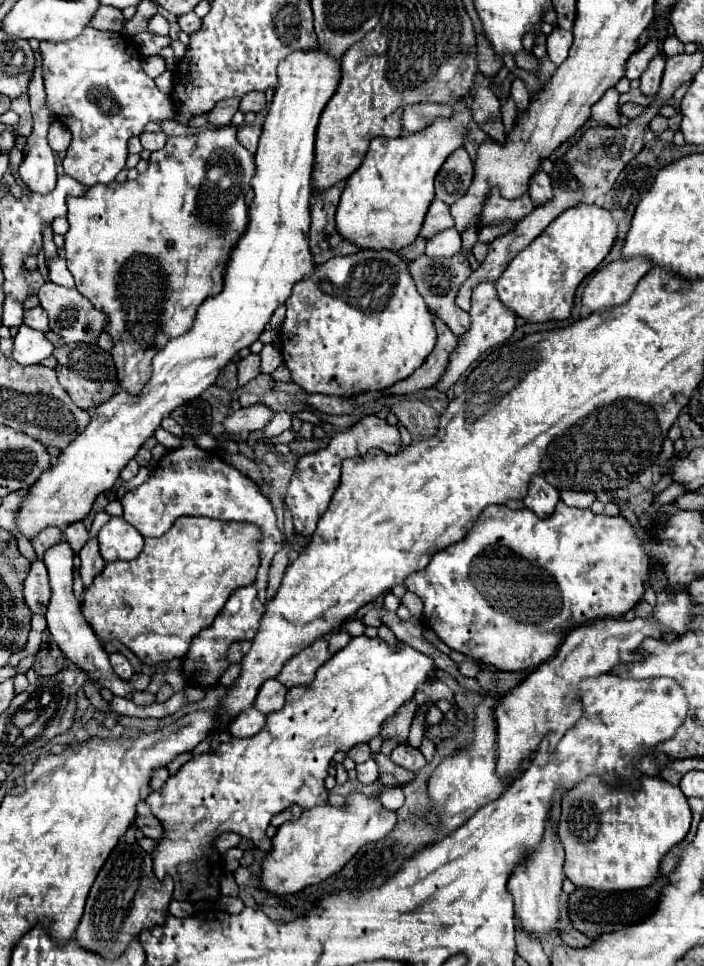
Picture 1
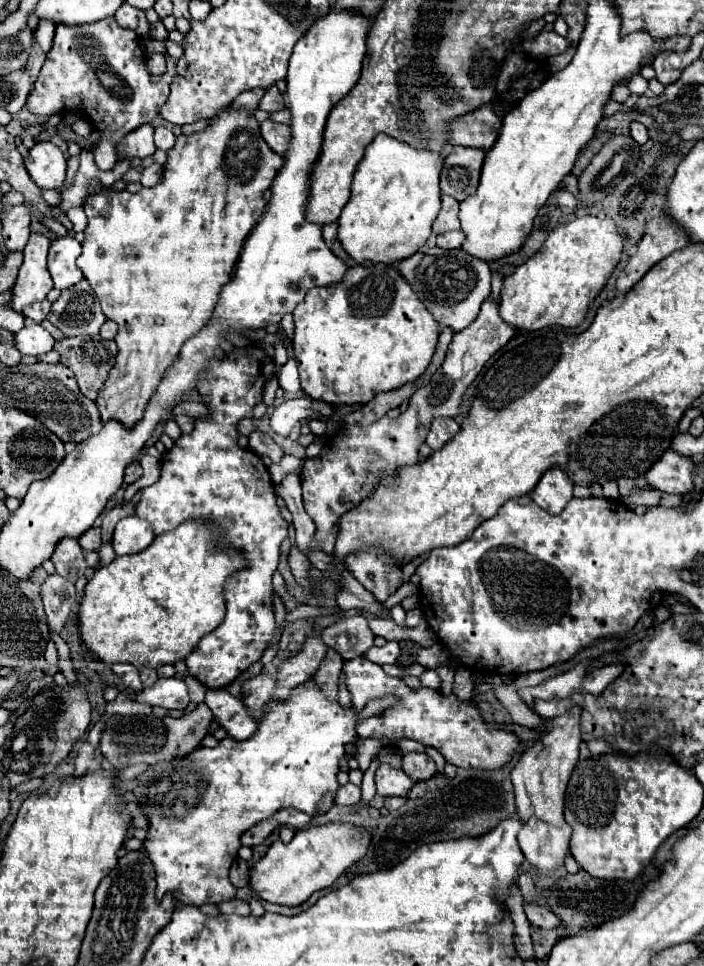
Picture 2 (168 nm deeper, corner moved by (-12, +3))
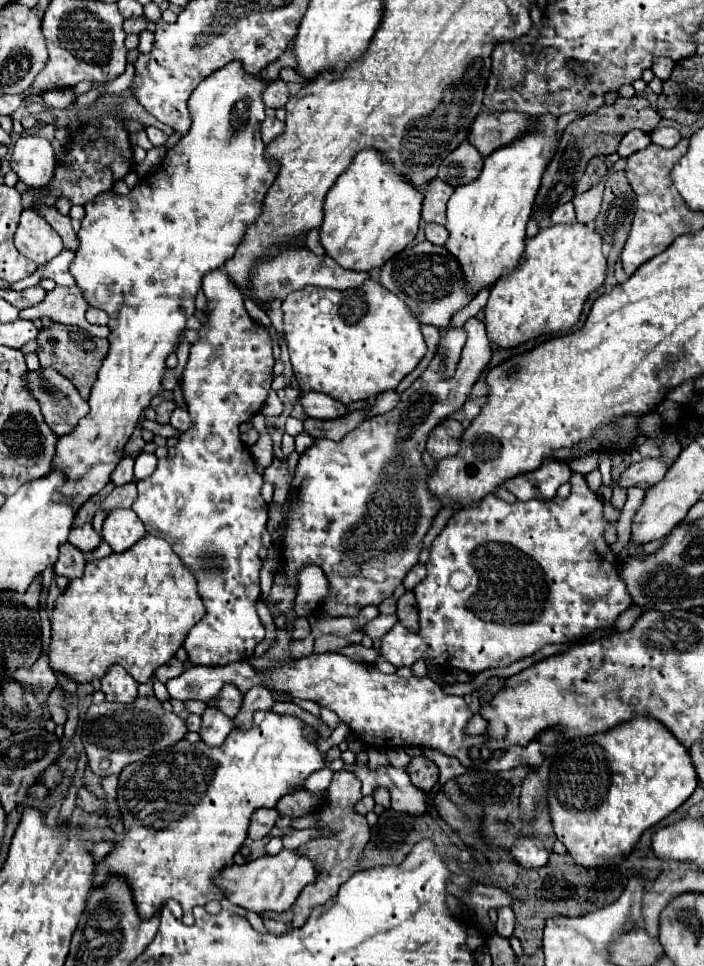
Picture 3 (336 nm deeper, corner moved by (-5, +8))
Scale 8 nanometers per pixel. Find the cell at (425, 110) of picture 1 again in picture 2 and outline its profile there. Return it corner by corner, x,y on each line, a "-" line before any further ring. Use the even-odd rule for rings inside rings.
484,105
456,119
450,125
452,125
452,137
450,137
452,145
478,147
488,151
498,139
498,129
502,129
502,117
494,113
492,105

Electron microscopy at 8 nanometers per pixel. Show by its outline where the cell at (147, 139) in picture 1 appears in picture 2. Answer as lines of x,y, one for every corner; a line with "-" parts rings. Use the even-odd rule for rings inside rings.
158,127
158,129
154,131
154,141
156,141
156,147
158,147
158,149
168,151
168,149
174,147
176,137
174,137
174,133
168,131
166,127

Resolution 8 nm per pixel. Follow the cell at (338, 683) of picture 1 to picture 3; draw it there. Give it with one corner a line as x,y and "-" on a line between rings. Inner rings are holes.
257,710
253,714
253,726
249,730
235,730
231,732
231,736
227,736
227,740
221,744
221,746
207,746
203,744
203,740
191,744
187,740
181,740
179,744
175,744
173,748
167,748
155,756
149,756
147,760
139,760
135,764
129,764
121,774
119,774
119,792
117,792
117,804
123,812
123,824
125,824
125,838
123,842
117,842
117,848
103,860
97,864
97,870
95,870
95,876
93,876
93,882
95,886
103,884
103,880
109,878
109,874
121,874
125,876
125,880
129,880
131,884
131,890
135,892
135,904
139,908
139,914
145,916
153,916
169,898
175,898
181,908
183,908
183,920
187,920
185,924
193,924
193,914
191,914
191,908
193,906
205,906
209,900
223,900
223,890
215,884
215,878
221,874
221,870
229,864
233,864
233,856
235,852
239,850
239,846
243,844
243,840
247,838
245,836
245,830
249,826
249,818
251,814
257,810
257,808
275,808
277,802
285,796
285,794
293,794
295,790
301,790
305,786
305,780
321,770
325,766
325,760
323,760
323,754
319,750
319,742
317,740
309,740
305,736
305,722
297,716
289,716
289,714
277,714
273,710

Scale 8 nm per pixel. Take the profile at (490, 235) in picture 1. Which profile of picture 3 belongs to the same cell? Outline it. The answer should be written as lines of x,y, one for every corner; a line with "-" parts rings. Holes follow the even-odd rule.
565,202
563,206
557,206
551,214
551,220
553,224
569,224
569,222
575,222
575,210
573,210
573,204
571,202

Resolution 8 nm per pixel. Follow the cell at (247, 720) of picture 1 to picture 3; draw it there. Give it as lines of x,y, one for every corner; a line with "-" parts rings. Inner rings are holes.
209,706
201,718
203,718
203,726
199,730
201,740
211,746
223,744
229,732
235,728
233,718
225,716
217,706

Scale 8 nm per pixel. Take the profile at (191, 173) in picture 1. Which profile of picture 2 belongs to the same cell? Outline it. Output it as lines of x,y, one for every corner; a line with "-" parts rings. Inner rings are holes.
222,109
222,113
214,115
208,121
208,127
200,133
194,135
180,135
176,139
176,145
168,151
168,161
164,165
164,173
162,179
154,185
154,187
144,187
138,193
128,193
128,191
114,191
114,189
104,189
100,195
92,195
84,201
84,211
88,215
88,227
84,231
86,239
82,243
82,255
78,257
76,265
78,269
84,273
84,279
90,283
90,287
94,289
94,293
100,299
102,311
108,319
118,323
118,333
116,333
116,345
118,345
118,357
114,363
114,369
110,369
110,377
106,379
106,385
102,387
102,393
98,393
96,397
96,405
100,409
100,417
102,421
120,421
122,427
132,427
136,425
136,421
142,419
142,413
146,411
146,405
150,403
152,393
156,393
162,377
166,375
166,369
170,369
170,365
174,365
182,345
192,337
192,333
198,333
198,329
202,329
202,325
206,325
206,321
210,319
216,303
218,303
218,295
222,291
222,287
232,279
232,271
234,265
240,257
240,251
244,247
246,237
250,235
250,231
256,227
258,219
264,215
266,209
266,201
264,201
264,191
272,187
272,181
278,173
278,169
282,167
282,155
274,153
266,141
262,141
260,135
260,123
254,119
254,113
248,109

